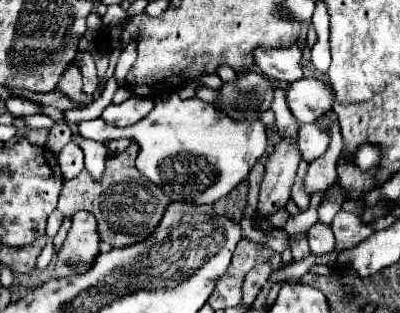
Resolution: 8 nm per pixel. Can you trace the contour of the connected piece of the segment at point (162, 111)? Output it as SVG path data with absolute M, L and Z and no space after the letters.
M170 93L170 97L154 99L156 107L138 123L130 127L112 127L104 123L102 119L84 121L78 125L80 135L92 141L108 141L108 139L122 139L131 136L140 145L140 153L136 157L136 169L150 179L154 185L158 185L172 201L184 201L192 205L212 205L218 199L226 197L238 183L242 183L250 169L260 161L260 157L266 153L268 139L266 139L266 127L260 119L248 123L248 121L234 121L224 111L212 107L210 103L204 103L200 99L186 99L182 101L176 93Z

